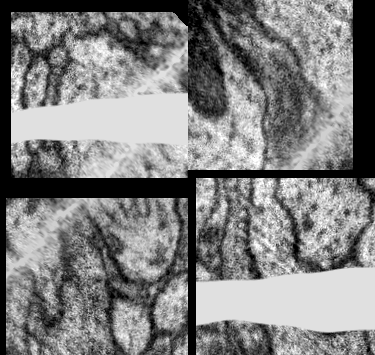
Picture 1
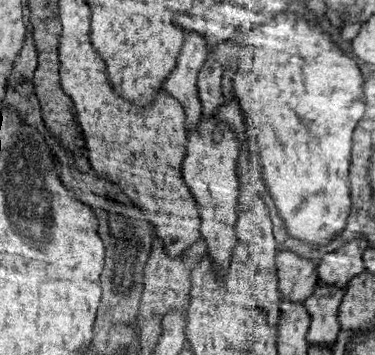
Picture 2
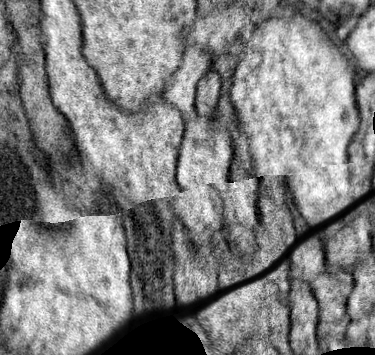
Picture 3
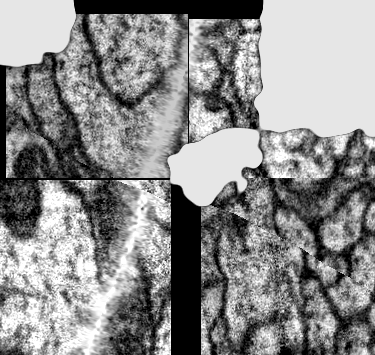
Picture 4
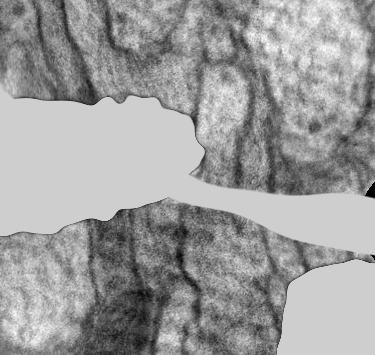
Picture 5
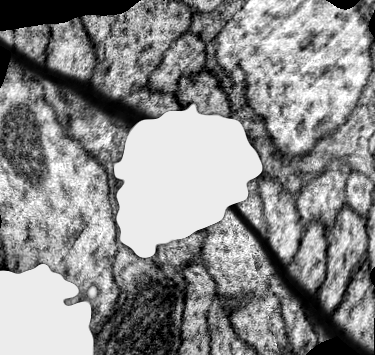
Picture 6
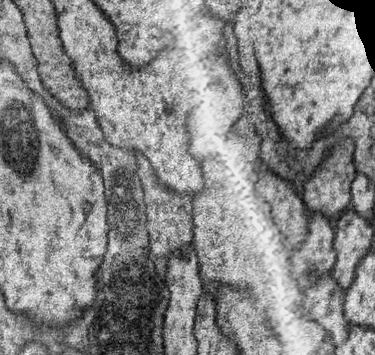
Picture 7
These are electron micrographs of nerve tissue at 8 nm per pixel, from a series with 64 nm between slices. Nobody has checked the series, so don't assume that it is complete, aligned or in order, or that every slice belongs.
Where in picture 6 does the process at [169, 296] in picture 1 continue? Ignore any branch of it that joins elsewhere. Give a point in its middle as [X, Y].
[321, 199]

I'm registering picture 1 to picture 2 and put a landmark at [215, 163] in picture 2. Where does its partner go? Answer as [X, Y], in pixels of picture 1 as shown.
[37, 213]

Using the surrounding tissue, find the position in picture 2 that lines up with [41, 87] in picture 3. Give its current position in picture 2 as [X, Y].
[53, 73]

